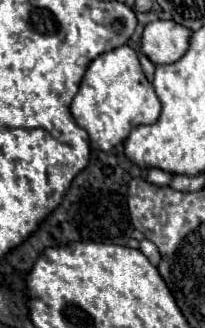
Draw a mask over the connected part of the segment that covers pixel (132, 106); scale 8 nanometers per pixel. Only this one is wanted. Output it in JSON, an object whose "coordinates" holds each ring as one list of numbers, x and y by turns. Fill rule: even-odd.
{"coordinates":[[120,46,90,62,70,112,76,124,88,132,90,146,106,152,122,144,134,126,154,124,160,116,160,100,140,68,138,54,130,46]]}

